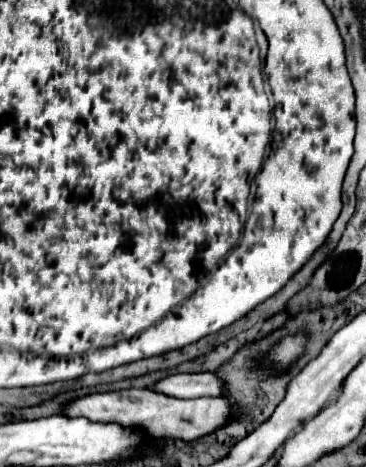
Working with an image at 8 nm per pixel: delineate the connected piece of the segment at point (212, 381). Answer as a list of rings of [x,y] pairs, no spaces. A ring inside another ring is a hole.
[[[209,372],[203,374],[173,374],[161,378],[151,386],[151,390],[173,396],[173,398],[201,398],[201,396],[221,396],[223,382]]]

